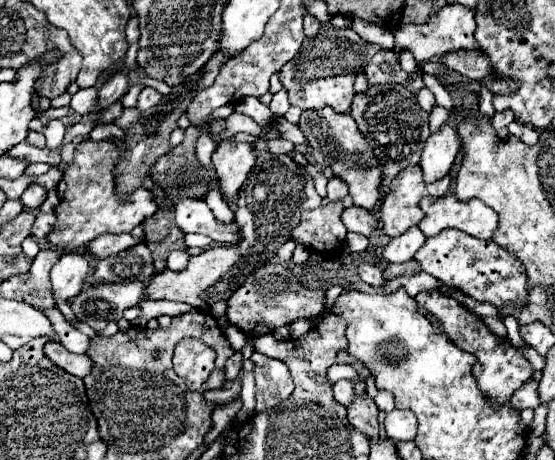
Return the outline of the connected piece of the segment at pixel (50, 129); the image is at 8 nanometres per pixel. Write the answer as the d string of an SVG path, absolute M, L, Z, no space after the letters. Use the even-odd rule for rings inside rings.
M55 119L45 126L44 136L46 138L46 147L55 149L62 146L66 127L59 119Z

